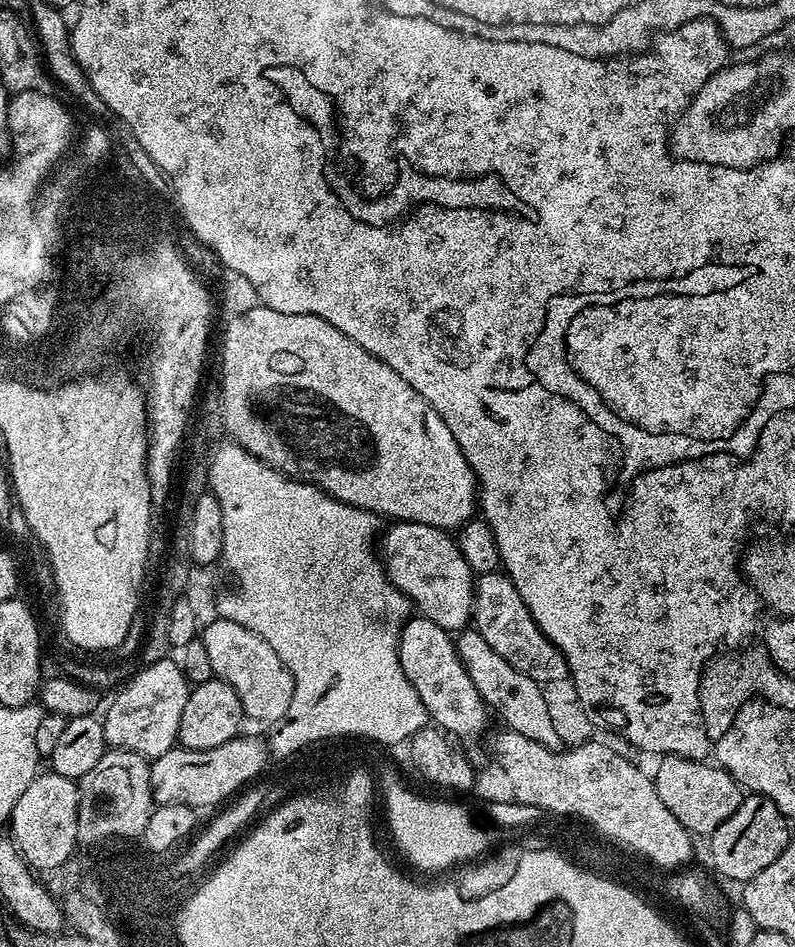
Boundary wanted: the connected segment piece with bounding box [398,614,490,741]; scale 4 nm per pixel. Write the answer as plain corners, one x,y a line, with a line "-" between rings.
416,614
400,629
398,647
402,670
410,686
418,690
418,698
422,698
422,706
426,706
429,721
457,741
478,739
488,724
490,709
478,690
474,690
470,674
466,674
466,668
456,652
455,639
446,629
438,626
438,622
430,622

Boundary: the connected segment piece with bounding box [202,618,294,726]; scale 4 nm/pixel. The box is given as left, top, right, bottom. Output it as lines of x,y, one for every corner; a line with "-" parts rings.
215,619
202,628
202,639
206,654
210,654
213,677
234,686
249,721
265,720
269,726
275,725
286,714
286,706
290,706
290,698
294,694
290,670
286,670
282,658
274,654
270,642
258,638
254,630
246,630
246,626
238,626
238,622

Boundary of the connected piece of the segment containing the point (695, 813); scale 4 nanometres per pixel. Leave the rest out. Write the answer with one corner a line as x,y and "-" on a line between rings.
661,756
658,763
660,765
657,766
656,772
654,771
658,798
662,798
666,810
670,810
670,814
674,814
674,818
678,818
680,825
693,837
711,837
712,832
718,830
718,826
722,826
722,822
726,822
726,818
730,818
730,814
734,814
734,810
738,810
738,806
745,798
740,783
725,768
718,768
715,764
702,760
687,760
681,756

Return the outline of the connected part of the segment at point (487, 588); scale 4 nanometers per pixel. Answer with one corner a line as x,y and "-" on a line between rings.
503,571
482,574
476,580
471,623
474,631
482,634
486,646
490,646
490,650
497,652
500,657
506,658
506,662
510,662
514,670
522,670
526,678
534,678
534,682
542,686
569,679
566,658
558,650
558,646
554,646
554,642
550,642
550,638
542,634
526,602
522,602
514,582

